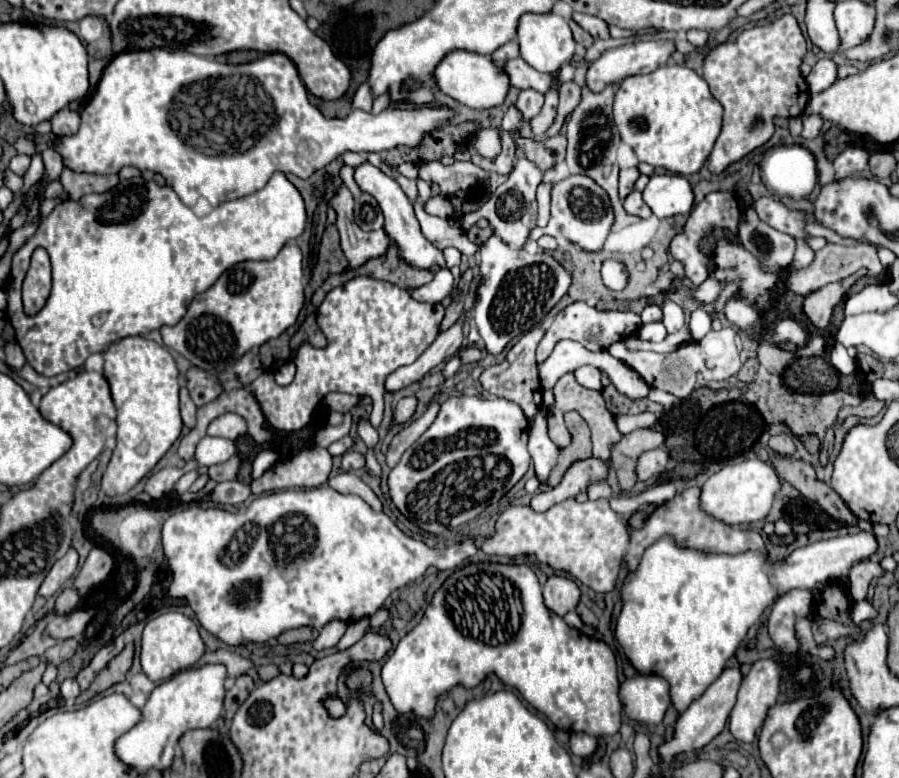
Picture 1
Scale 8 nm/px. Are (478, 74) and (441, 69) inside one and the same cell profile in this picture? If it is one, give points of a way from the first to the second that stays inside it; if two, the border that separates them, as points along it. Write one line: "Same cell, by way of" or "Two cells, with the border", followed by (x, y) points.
Same cell, by way of (460, 72)

